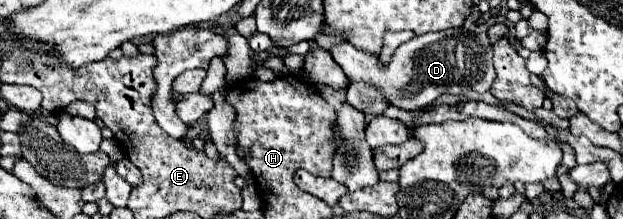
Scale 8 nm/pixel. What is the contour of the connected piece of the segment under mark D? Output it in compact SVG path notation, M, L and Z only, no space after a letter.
M443 30L415 36L395 50L389 66L381 66L377 58L357 50L351 42L339 42L329 52L349 80L375 84L393 106L407 112L431 106L441 94L463 94L465 90L489 92L495 80L493 50L487 34L471 34L469 30Z

